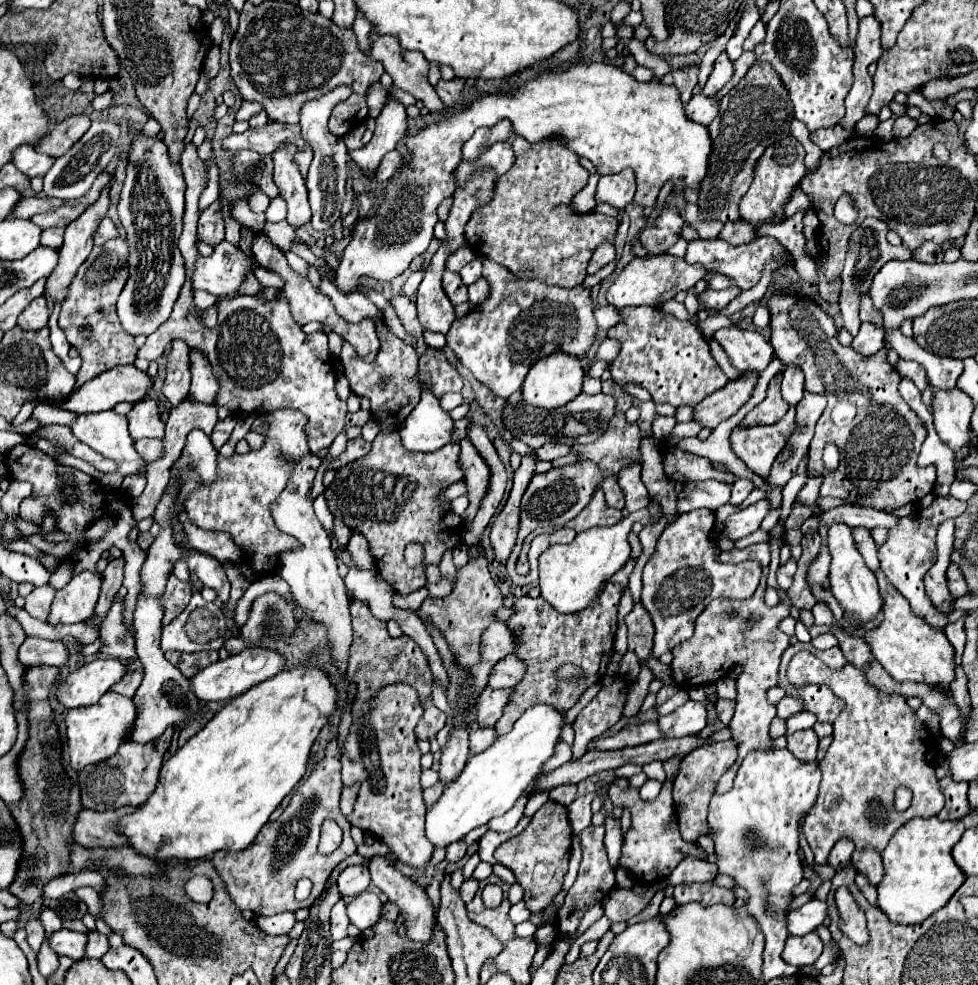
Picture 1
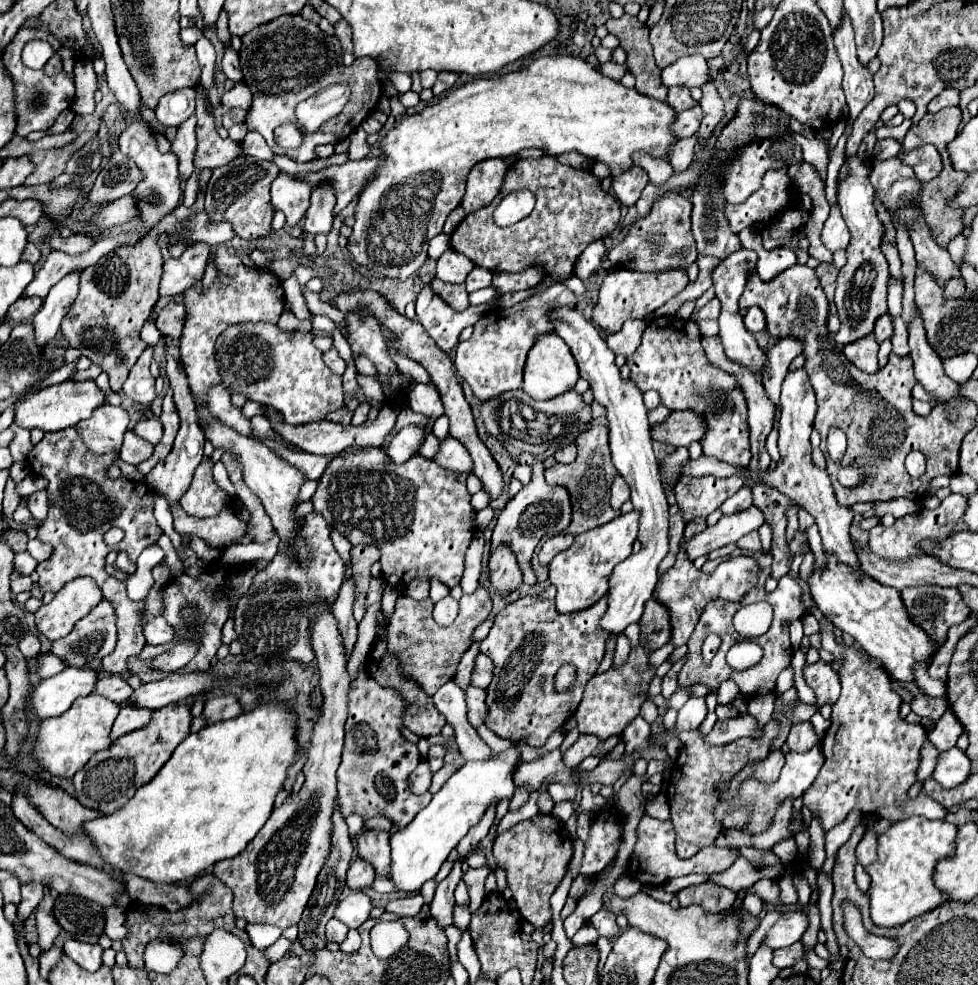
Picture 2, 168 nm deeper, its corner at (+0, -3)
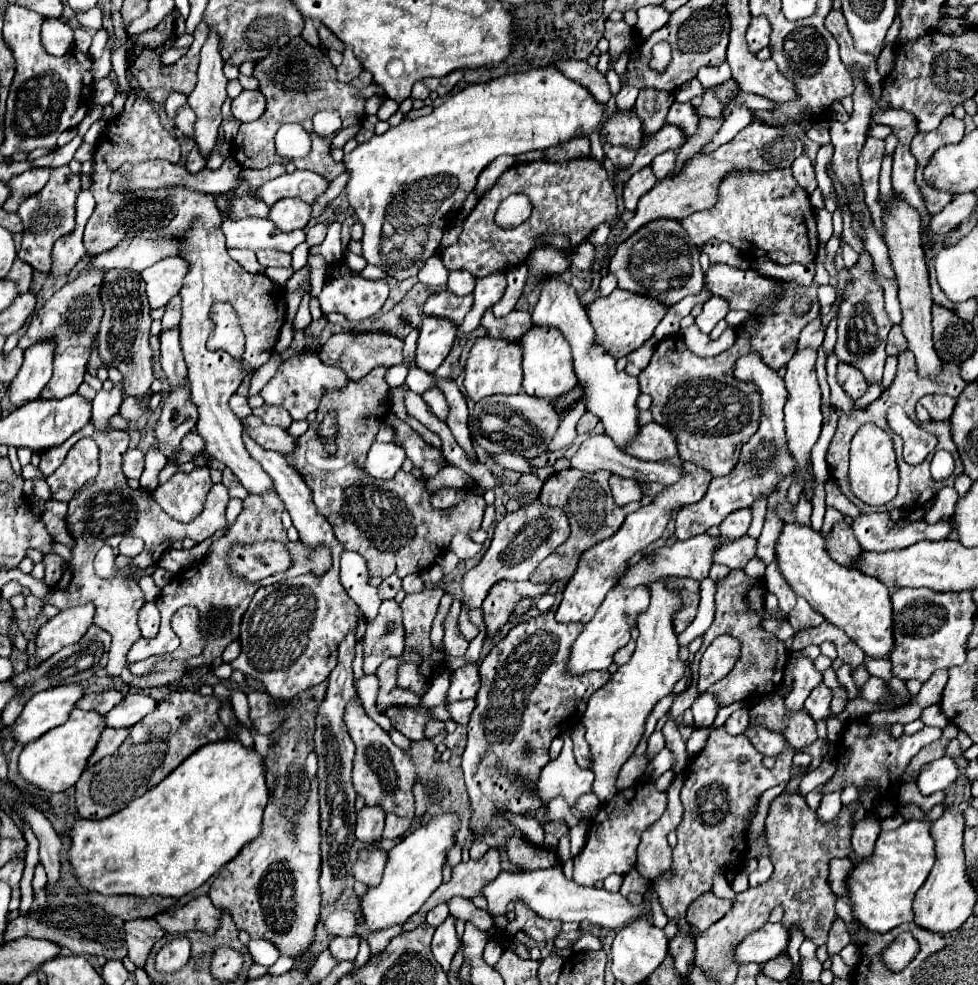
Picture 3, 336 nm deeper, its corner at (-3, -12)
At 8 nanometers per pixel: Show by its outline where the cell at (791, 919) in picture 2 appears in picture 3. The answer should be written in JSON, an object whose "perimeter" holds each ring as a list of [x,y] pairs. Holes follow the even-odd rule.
{"perimeter":[[[769,922],[759,932],[753,932],[751,936],[747,936],[743,944],[739,944],[739,948],[735,950],[735,960],[739,964],[747,964],[747,962],[765,964],[777,958],[779,954],[783,954],[789,946],[789,940],[791,940],[791,934],[781,922],[779,924]]]}

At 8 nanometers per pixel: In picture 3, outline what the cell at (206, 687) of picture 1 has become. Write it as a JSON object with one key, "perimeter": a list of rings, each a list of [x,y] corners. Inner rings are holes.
{"perimeter":[[[127,694],[125,700],[105,714],[105,722],[111,728],[131,728],[141,718],[151,714],[157,708],[157,702],[145,694]]]}

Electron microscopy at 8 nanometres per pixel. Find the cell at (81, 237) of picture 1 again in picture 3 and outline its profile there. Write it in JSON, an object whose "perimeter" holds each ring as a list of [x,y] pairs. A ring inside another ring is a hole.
{"perimeter":[[[39,340],[25,350],[25,362],[19,376],[11,382],[11,404],[21,406],[33,398],[39,398],[41,390],[51,380],[55,344],[53,340]]]}

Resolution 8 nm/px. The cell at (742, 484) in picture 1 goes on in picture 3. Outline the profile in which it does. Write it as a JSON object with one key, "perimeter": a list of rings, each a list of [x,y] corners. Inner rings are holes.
{"perimeter":[[[743,508],[743,510],[735,510],[731,512],[731,516],[727,516],[721,522],[721,536],[729,538],[729,540],[737,540],[741,536],[747,534],[747,528],[751,524],[751,508]]]}

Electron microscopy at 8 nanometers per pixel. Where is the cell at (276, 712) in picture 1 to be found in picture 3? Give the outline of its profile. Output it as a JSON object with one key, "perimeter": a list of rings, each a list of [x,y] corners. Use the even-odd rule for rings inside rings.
{"perimeter":[[[225,738],[223,742],[213,742],[213,744],[205,744],[203,748],[199,748],[197,752],[193,752],[187,760],[183,760],[183,764],[179,764],[179,768],[175,768],[175,772],[171,772],[171,776],[167,776],[167,780],[163,780],[163,784],[157,784],[155,788],[147,790],[141,798],[133,800],[127,808],[123,808],[121,812],[117,812],[115,816],[107,818],[107,820],[83,820],[79,818],[75,822],[75,826],[71,828],[69,836],[71,836],[71,848],[67,852],[67,858],[73,866],[73,872],[79,880],[79,884],[85,890],[95,890],[99,894],[135,894],[135,896],[171,896],[171,898],[181,898],[185,894],[189,894],[191,890],[199,888],[201,884],[205,884],[215,872],[219,872],[227,862],[231,862],[245,844],[253,842],[259,834],[261,834],[261,824],[263,824],[263,810],[269,802],[269,790],[267,790],[267,782],[265,782],[265,758],[255,750],[255,746],[247,748],[243,746],[239,740],[235,738]]]}

